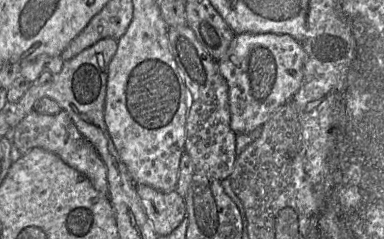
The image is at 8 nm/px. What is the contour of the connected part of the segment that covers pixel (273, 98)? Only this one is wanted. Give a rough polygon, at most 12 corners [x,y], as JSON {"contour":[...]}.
{"contour":[[236,34],[219,71],[230,126],[249,133],[298,91],[288,34]]}

